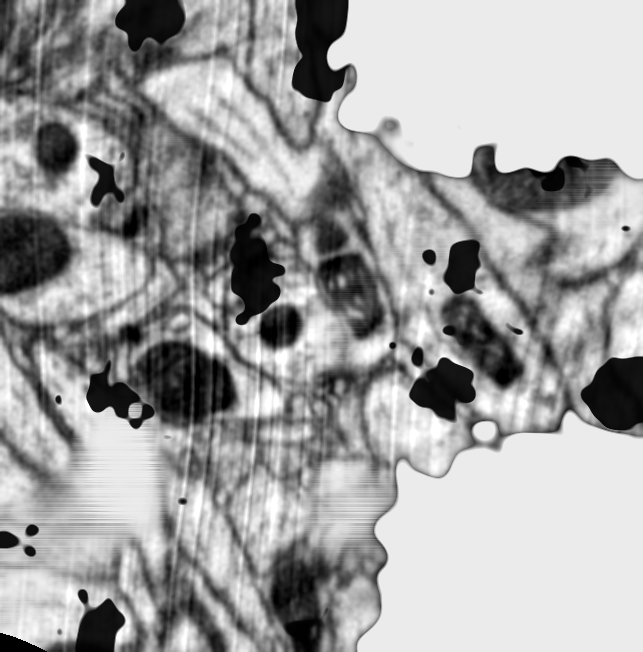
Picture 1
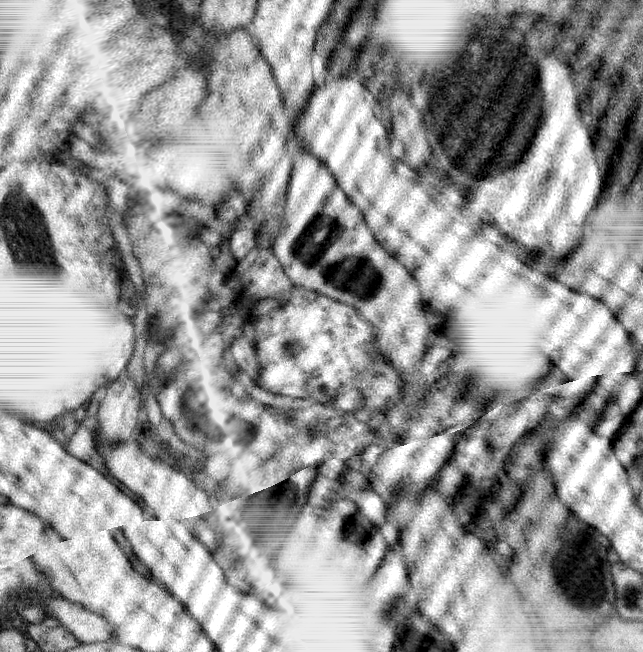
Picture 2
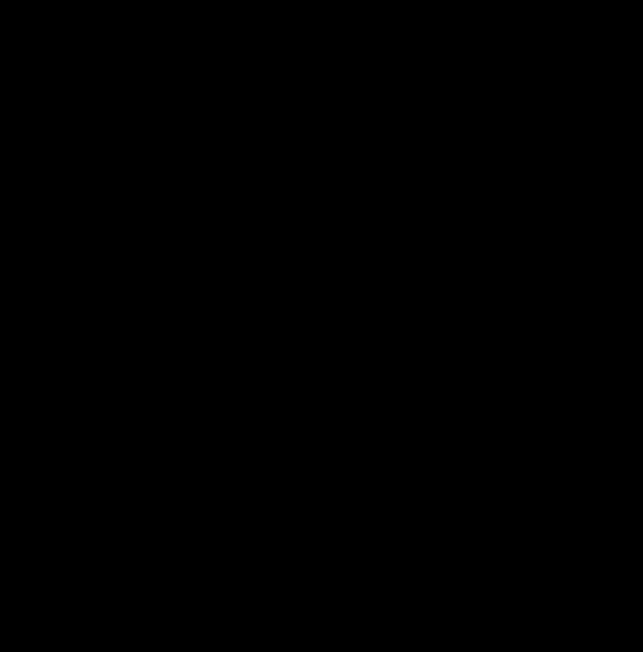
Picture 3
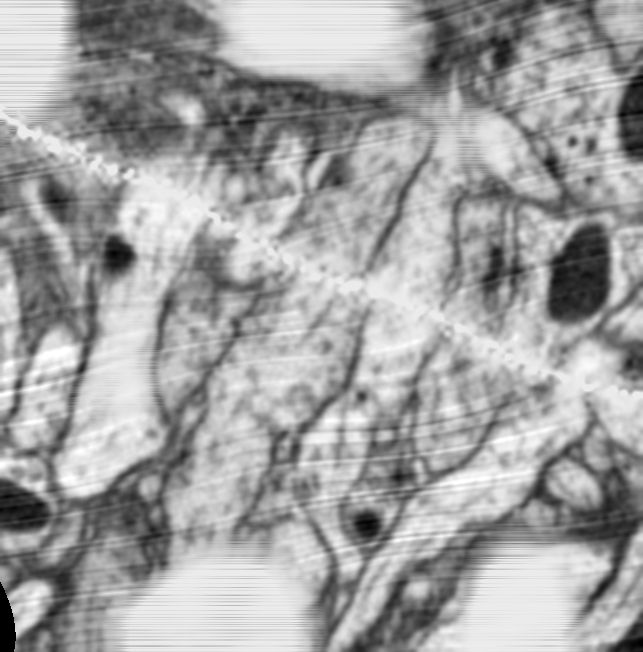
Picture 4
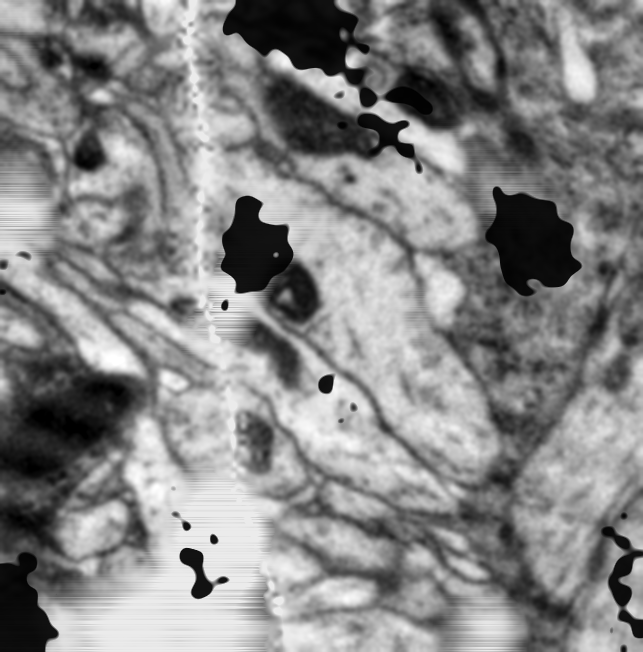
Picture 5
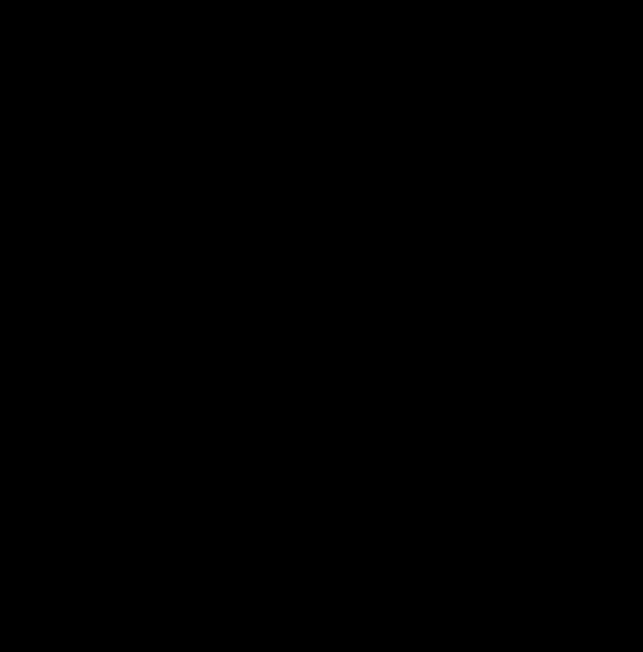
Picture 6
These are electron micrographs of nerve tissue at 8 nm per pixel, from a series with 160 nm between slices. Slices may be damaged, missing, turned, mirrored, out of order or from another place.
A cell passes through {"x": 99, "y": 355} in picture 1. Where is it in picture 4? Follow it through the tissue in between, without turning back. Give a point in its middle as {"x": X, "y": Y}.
{"x": 569, "y": 482}

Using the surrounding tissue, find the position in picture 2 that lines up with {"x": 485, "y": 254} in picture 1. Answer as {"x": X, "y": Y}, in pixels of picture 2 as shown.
{"x": 466, "y": 214}

